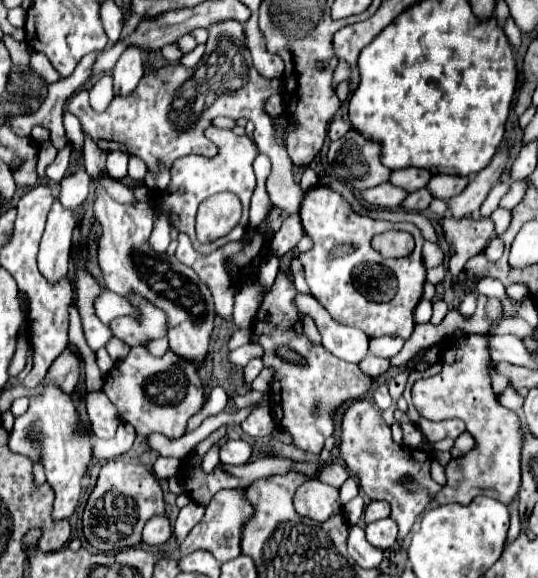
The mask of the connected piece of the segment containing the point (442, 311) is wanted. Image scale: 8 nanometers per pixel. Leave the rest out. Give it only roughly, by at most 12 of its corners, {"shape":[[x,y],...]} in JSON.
{"shape":[[433,299],[433,317],[429,323],[439,325],[447,315],[443,299]]}

